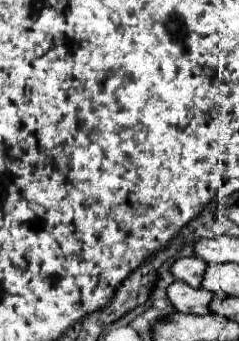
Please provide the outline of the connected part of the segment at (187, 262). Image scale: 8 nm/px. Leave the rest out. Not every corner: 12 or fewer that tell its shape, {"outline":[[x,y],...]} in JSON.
{"outline":[[197,256],[179,258],[171,266],[177,280],[201,286],[205,266]]}

